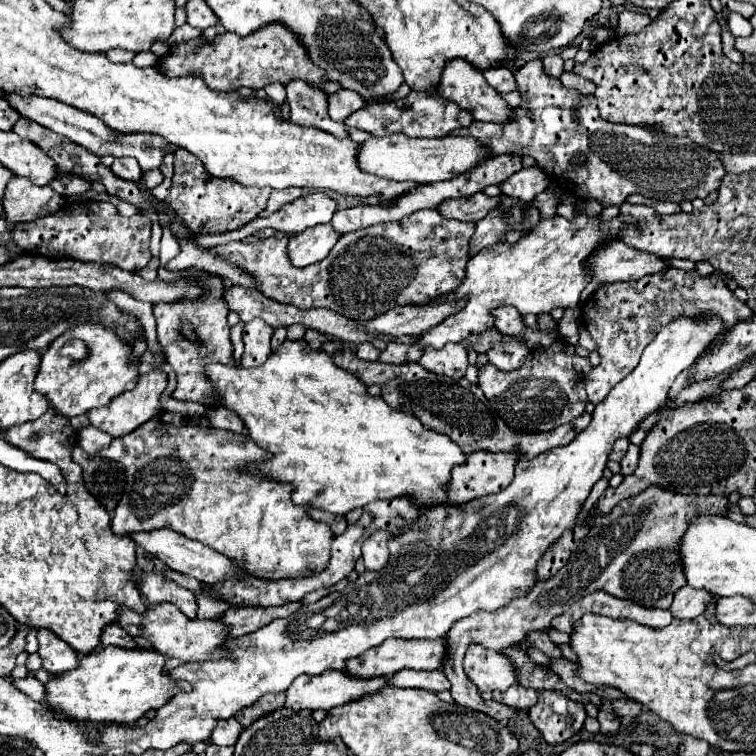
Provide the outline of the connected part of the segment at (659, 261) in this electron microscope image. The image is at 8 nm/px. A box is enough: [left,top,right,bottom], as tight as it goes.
[584,241,670,299]

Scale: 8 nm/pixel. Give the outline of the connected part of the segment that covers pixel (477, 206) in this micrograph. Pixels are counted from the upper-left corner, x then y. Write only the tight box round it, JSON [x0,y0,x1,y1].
[438,193,500,223]

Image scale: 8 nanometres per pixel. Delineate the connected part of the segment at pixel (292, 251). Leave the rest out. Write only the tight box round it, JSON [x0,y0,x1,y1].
[288,223,340,267]

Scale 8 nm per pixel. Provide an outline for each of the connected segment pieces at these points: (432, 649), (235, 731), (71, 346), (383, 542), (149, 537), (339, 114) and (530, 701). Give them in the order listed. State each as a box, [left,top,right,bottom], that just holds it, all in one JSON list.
[[344,637,446,679],[210,717,242,745],[66,339,88,363],[362,531,393,571],[130,529,244,585],[328,89,366,122],[492,683,538,709]]

